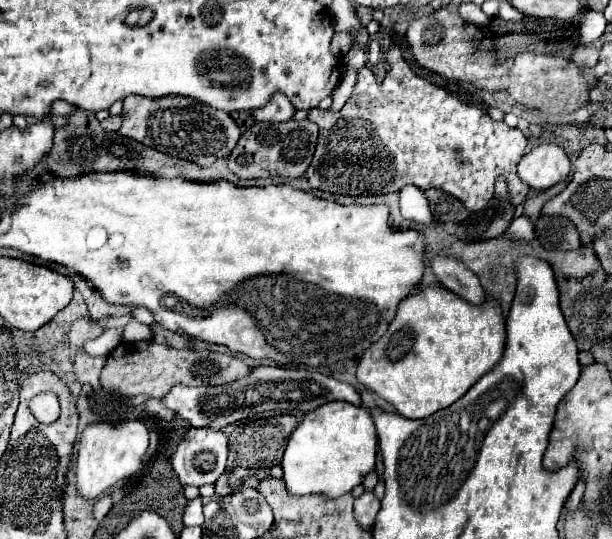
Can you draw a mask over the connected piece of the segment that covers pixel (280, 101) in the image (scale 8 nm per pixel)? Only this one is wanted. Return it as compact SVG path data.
M274 94L264 108L252 110L252 116L258 122L288 122L294 112L294 106L286 100L284 94Z

